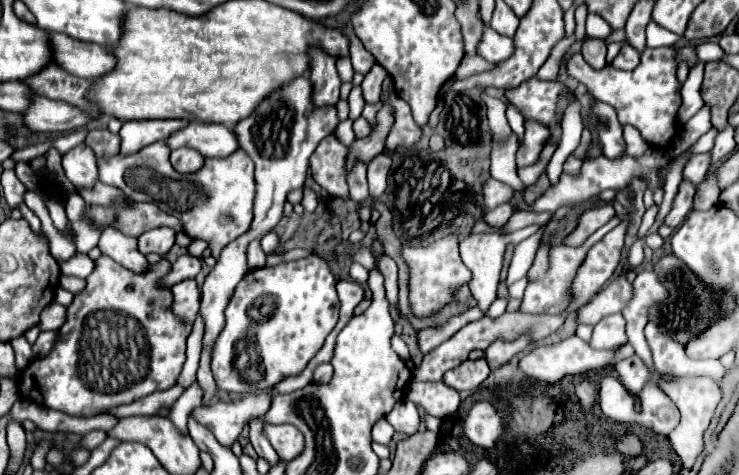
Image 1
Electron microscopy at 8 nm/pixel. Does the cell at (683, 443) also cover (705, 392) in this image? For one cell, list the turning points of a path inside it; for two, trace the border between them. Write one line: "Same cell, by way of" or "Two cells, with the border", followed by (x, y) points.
Same cell, by way of (698, 418)

